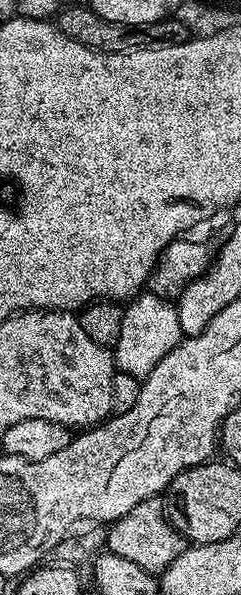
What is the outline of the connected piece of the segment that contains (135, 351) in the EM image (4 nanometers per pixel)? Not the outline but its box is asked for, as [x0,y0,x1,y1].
[112,290,183,378]

